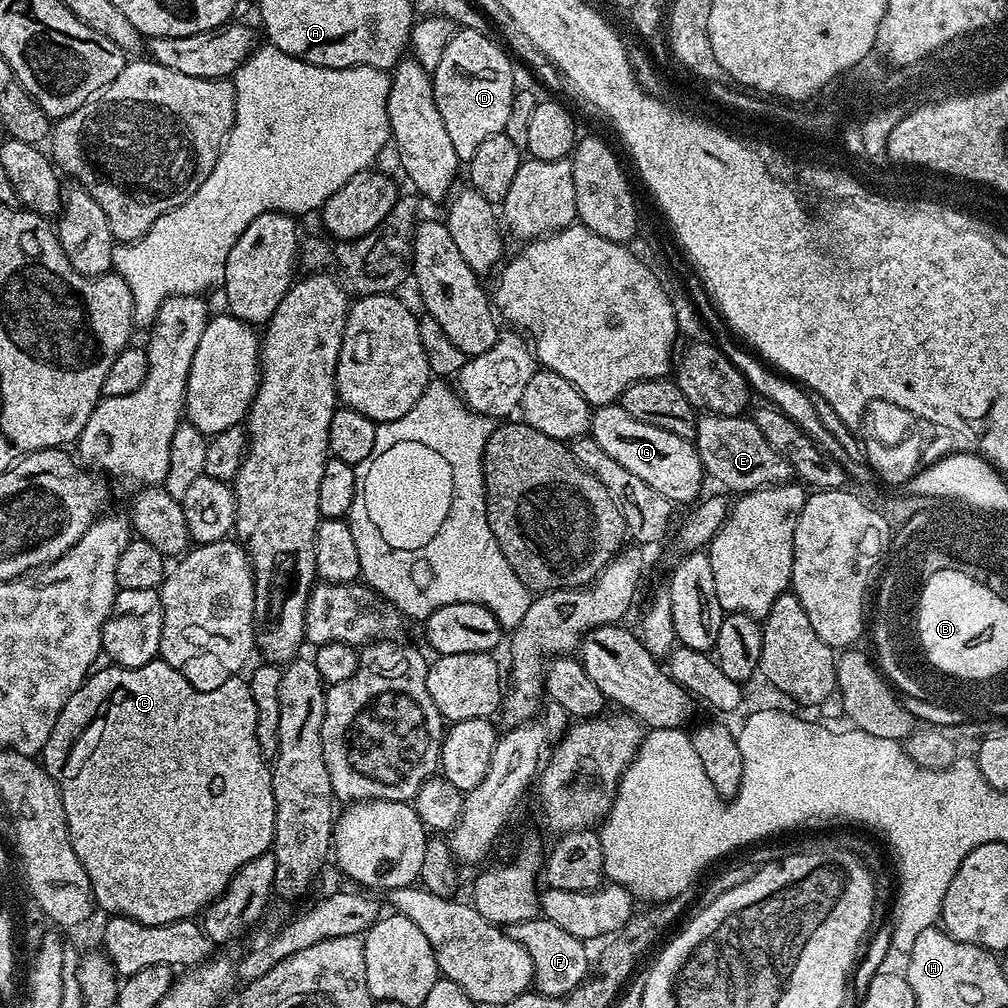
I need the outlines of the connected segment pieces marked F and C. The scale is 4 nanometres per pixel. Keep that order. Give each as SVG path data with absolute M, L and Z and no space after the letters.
M537 918L507 925L506 931L514 942L520 943L530 954L535 991L564 998L589 975L590 956L588 960L585 941L574 938L574 934L566 934L566 930L554 926L554 922Z
M159 658L137 668L107 667L93 671L84 685L72 695L70 702L62 706L62 714L58 714L58 722L54 722L54 730L42 753L45 771L56 780L60 788L74 853L89 875L95 903L101 909L104 907L108 914L125 916L150 926L199 917L208 905L222 895L230 878L239 868L269 851L274 844L276 803L272 789L272 769L264 751L258 746L258 714L254 706L254 694L250 694L250 686L244 678L222 682L218 690L200 692L197 688L192 688L190 682L186 682L186 678L174 670L174 666Z

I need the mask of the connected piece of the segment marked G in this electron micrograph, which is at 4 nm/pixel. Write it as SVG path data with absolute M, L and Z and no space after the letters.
M619 403L601 404L591 413L590 435L610 458L626 466L630 474L642 478L646 486L654 486L654 490L673 505L691 505L701 495L700 487L706 481L706 473L693 441L678 438L678 434L670 434L670 430L662 430L659 426L638 422L638 418L630 418Z

